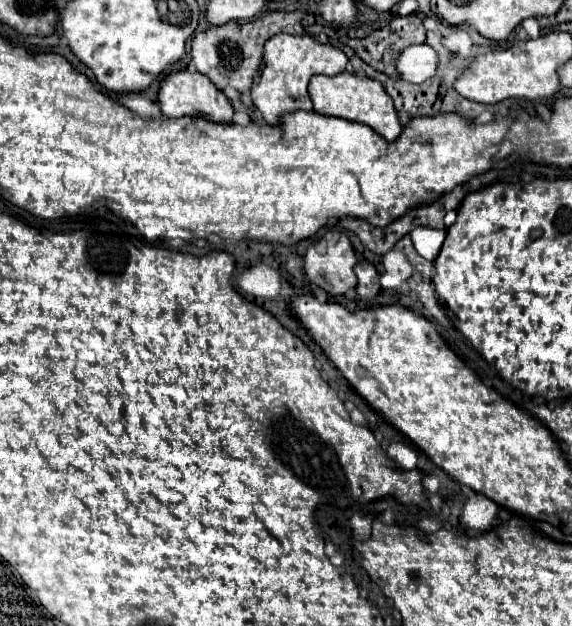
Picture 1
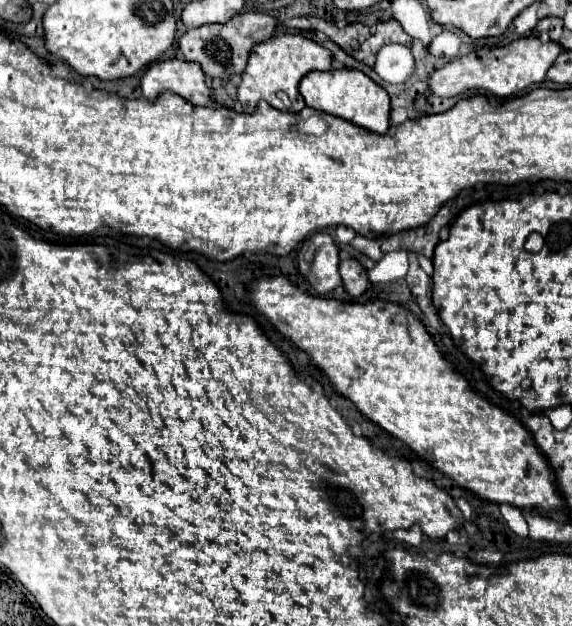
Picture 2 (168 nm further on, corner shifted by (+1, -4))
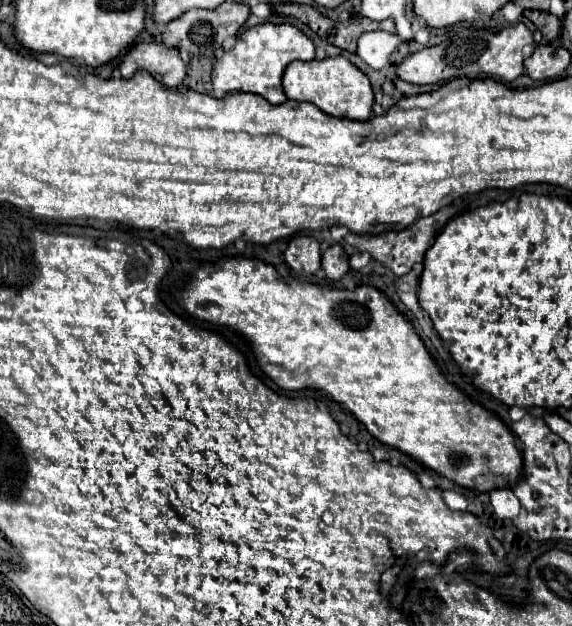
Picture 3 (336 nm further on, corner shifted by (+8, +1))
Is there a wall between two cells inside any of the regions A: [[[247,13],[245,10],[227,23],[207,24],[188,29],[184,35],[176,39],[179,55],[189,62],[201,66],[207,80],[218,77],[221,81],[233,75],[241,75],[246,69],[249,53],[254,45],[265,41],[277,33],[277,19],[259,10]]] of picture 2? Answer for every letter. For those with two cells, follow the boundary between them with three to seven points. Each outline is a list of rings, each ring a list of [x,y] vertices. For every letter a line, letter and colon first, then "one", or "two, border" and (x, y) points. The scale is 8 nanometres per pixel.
A: one

